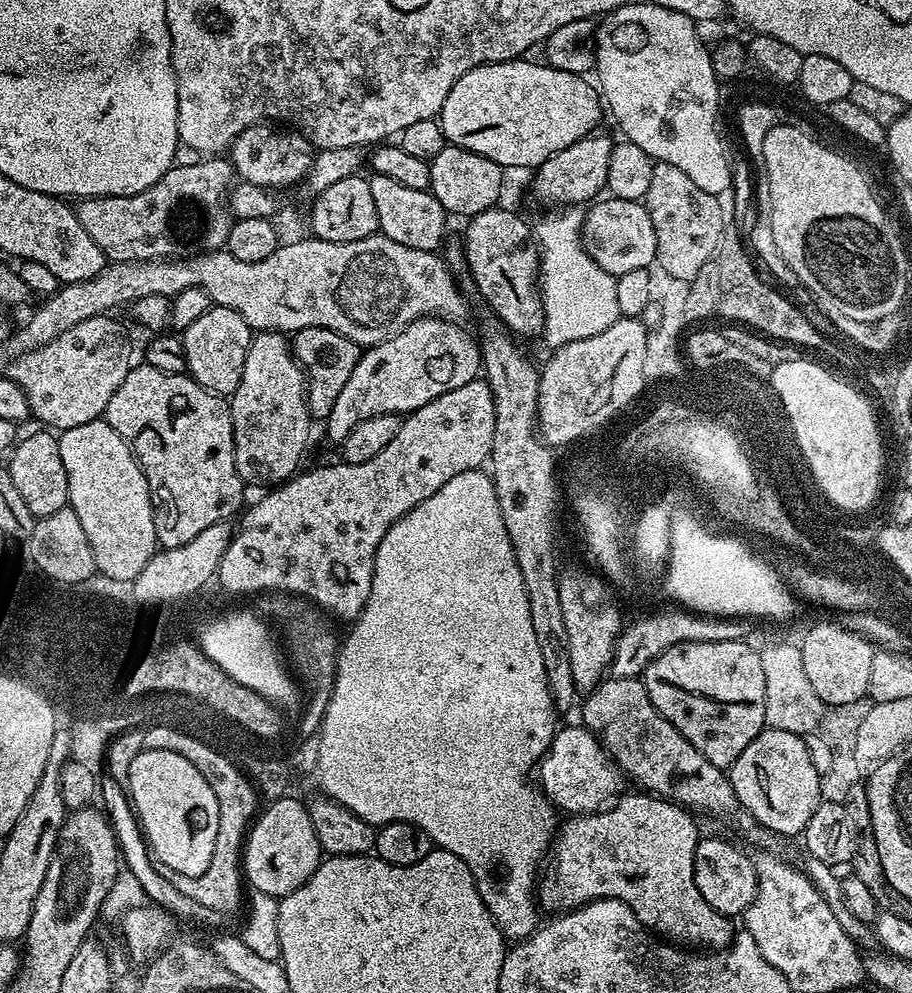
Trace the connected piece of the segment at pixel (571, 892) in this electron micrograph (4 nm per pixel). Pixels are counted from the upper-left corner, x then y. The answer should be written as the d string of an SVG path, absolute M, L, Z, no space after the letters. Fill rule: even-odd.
M655 794L628 795L621 795L615 803L599 812L576 814L565 819L568 820L565 824L563 821L554 840L556 864L549 863L538 880L539 907L560 914L594 900L617 900L630 906L638 922L642 922L649 932L677 945L703 946L708 950L728 947L734 935L733 921L714 910L714 906L698 894L698 882L694 882L697 817L689 809Z

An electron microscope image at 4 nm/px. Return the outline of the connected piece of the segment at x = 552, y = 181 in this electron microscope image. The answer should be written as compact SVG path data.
M597 130L591 136L574 142L574 146L558 150L558 154L546 158L546 162L535 169L532 192L538 203L552 204L548 206L584 206L595 201L607 189L614 140L602 133L603 131Z

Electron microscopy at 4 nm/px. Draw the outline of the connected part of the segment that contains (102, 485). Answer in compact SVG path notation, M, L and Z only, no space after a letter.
M102 418L94 422L86 422L82 426L65 428L59 433L58 439L62 466L66 466L68 504L74 510L74 514L78 514L78 522L82 522L82 530L86 530L90 550L94 550L97 573L109 578L136 579L142 566L146 566L146 562L150 562L152 555L158 551L158 545L154 530L152 495L140 464L132 455L132 449Z

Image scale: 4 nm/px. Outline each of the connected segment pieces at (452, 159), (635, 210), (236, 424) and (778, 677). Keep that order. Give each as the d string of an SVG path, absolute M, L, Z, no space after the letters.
M445 143L442 151L430 162L428 191L434 198L438 198L438 202L442 202L445 212L453 217L471 218L501 203L504 176L505 169L500 168L498 162L490 162L490 158L482 158L482 154L474 154L456 144Z
M617 196L604 199L597 199L584 212L580 239L584 242L586 254L590 254L590 258L594 258L602 270L614 277L626 274L629 270L651 269L656 264L654 222L650 222L650 214L644 209L643 203Z
M256 332L250 342L250 350L246 354L246 366L242 366L242 382L238 382L238 390L230 397L230 407L232 410L232 429L234 430L234 462L238 466L238 474L249 485L268 484L264 486L279 486L285 480L297 475L301 467L300 459L304 456L304 451L308 448L308 435L312 432L314 421L308 412L308 398L306 395L306 377L303 368L292 354L292 345L289 337L283 332Z
M774 642L759 651L762 658L762 672L766 676L766 718L764 723L772 729L789 730L796 735L809 735L821 725L826 705L818 698L802 666L799 645L788 642Z

